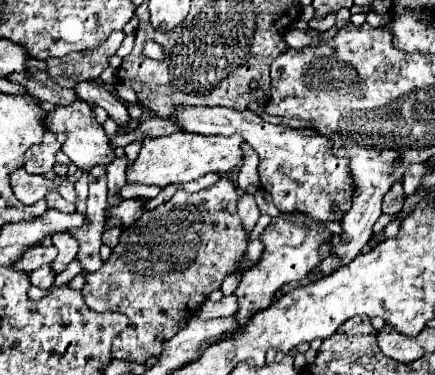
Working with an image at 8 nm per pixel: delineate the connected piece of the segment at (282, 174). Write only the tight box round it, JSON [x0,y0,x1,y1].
[172,105,354,221]

